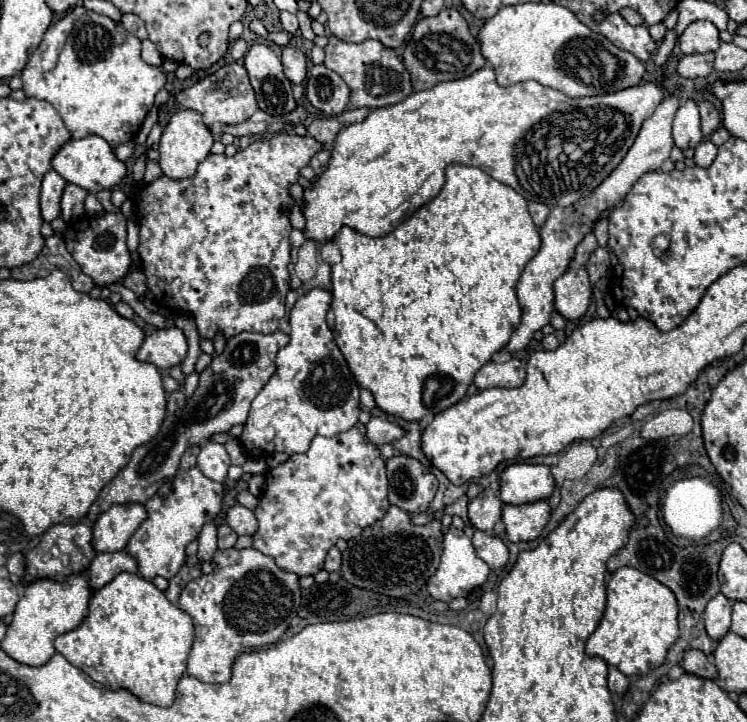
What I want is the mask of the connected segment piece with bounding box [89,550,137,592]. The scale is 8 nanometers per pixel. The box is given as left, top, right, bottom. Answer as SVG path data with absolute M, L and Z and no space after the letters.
M125 550L97 554L89 566L89 588L95 592L121 572L137 572L137 562Z

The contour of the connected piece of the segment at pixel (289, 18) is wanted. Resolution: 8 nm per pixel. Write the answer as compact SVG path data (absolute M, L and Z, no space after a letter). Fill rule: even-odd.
M281 12L279 20L281 20L283 28L285 28L289 34L295 34L295 32L299 30L299 22L297 22L297 16L295 16L295 14L291 14L291 12Z

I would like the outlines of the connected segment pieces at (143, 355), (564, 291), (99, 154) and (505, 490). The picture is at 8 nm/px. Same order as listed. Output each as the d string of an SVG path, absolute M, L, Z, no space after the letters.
M167 328L167 330L155 330L151 336L147 336L137 352L139 362L151 362L159 370L173 368L183 362L187 354L187 340L179 328Z
M571 266L557 282L555 282L555 310L567 318L581 318L592 297L592 285L583 266Z
M85 136L81 140L69 140L53 158L53 170L59 172L67 182L77 184L85 188L87 192L99 192L99 190L109 190L117 186L123 176L127 174L125 162L121 162L113 148L101 138L101 136Z
M511 464L501 474L501 500L505 504L529 504L551 496L555 480L549 466Z

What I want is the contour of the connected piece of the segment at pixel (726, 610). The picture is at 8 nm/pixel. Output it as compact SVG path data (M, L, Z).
M721 592L713 600L709 600L709 604L705 606L703 620L705 620L707 634L713 640L719 640L721 636L725 636L729 632L729 626L731 626L731 604Z

